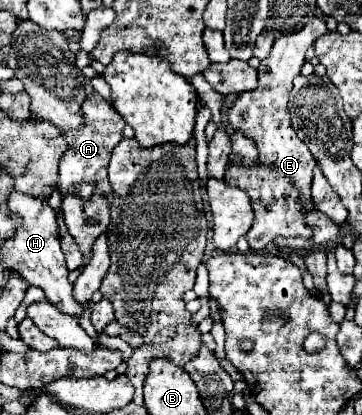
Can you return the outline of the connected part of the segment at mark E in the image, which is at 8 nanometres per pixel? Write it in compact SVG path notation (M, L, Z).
M311 17L311 21L299 29L281 33L269 57L265 57L259 65L259 87L249 93L241 93L227 109L229 125L249 137L259 149L257 165L251 167L229 167L223 181L227 185L243 189L253 205L255 221L247 233L251 251L263 251L275 237L313 237L313 229L305 223L305 215L315 211L315 203L311 199L311 181L315 157L307 149L307 145L297 137L289 119L289 93L293 87L293 79L305 63L305 51L313 45L313 41L327 33L327 25L323 17Z

